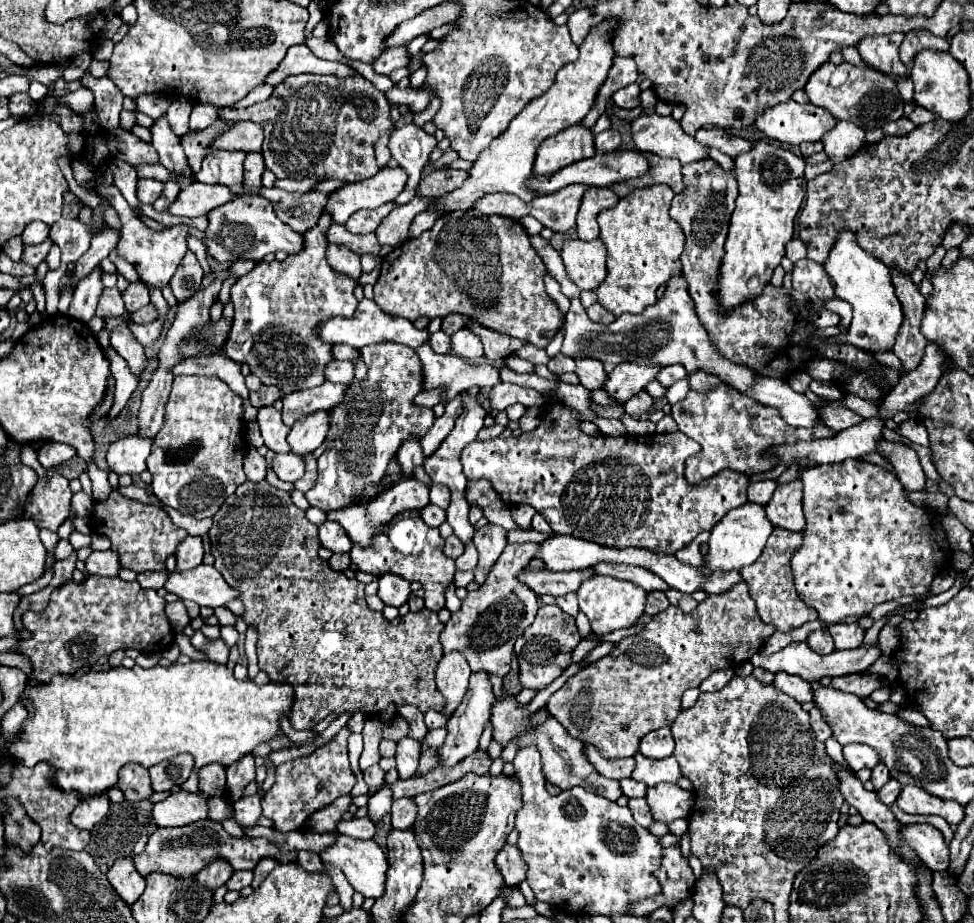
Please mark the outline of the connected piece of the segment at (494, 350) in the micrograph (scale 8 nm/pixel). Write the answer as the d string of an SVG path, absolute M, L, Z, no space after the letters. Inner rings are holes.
M469 322L467 324L469 330L473 330L481 340L483 340L483 346L485 346L485 356L489 360L501 360L505 356L509 356L511 352L519 350L521 346L525 346L523 340L515 340L507 334L499 334L495 330L487 330L485 326L479 326L477 322Z

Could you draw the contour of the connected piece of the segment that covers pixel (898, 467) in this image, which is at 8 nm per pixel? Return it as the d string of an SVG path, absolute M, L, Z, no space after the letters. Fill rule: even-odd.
M885 438L879 440L877 452L895 468L897 478L907 490L923 490L925 488L925 474L921 470L919 458L913 448L901 442L887 442Z

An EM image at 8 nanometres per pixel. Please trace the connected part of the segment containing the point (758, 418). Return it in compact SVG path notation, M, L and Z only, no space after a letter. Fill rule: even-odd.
M719 384L715 390L707 392L689 392L685 400L671 406L671 416L685 436L701 444L701 452L687 458L685 462L685 480L691 486L703 484L725 468L747 476L765 474L779 464L779 456L771 454L775 446L791 444L797 440L821 440L837 434L823 422L817 422L813 428L787 426L779 410L755 402L753 398L743 396L727 384Z

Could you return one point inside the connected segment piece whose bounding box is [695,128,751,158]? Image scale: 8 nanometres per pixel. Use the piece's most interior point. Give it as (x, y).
(723, 140)

